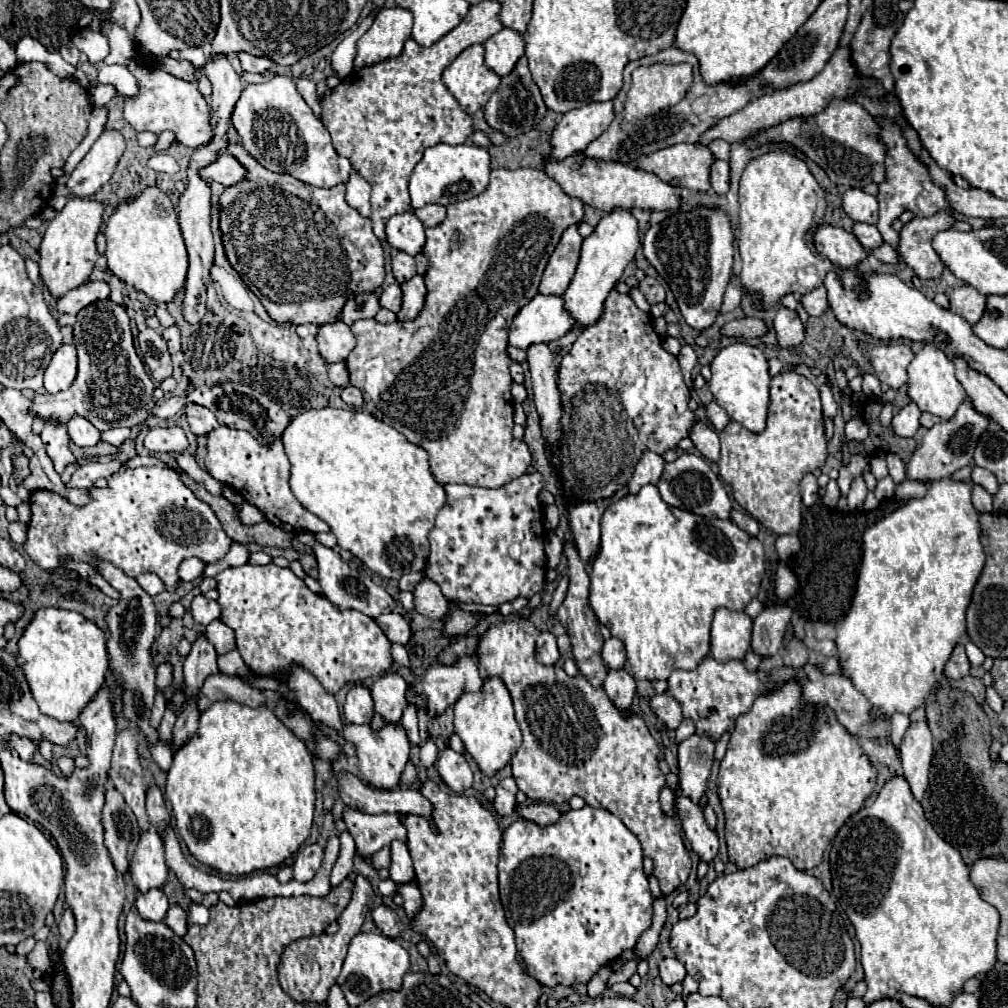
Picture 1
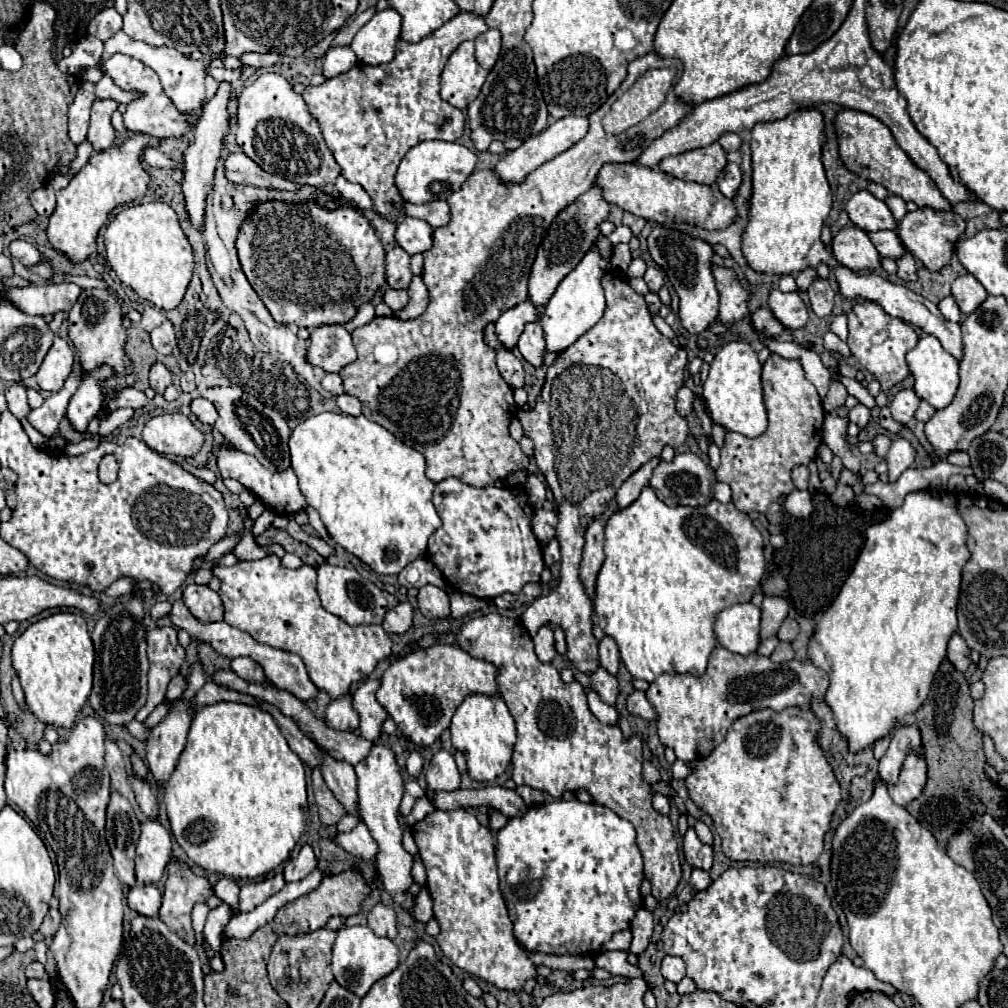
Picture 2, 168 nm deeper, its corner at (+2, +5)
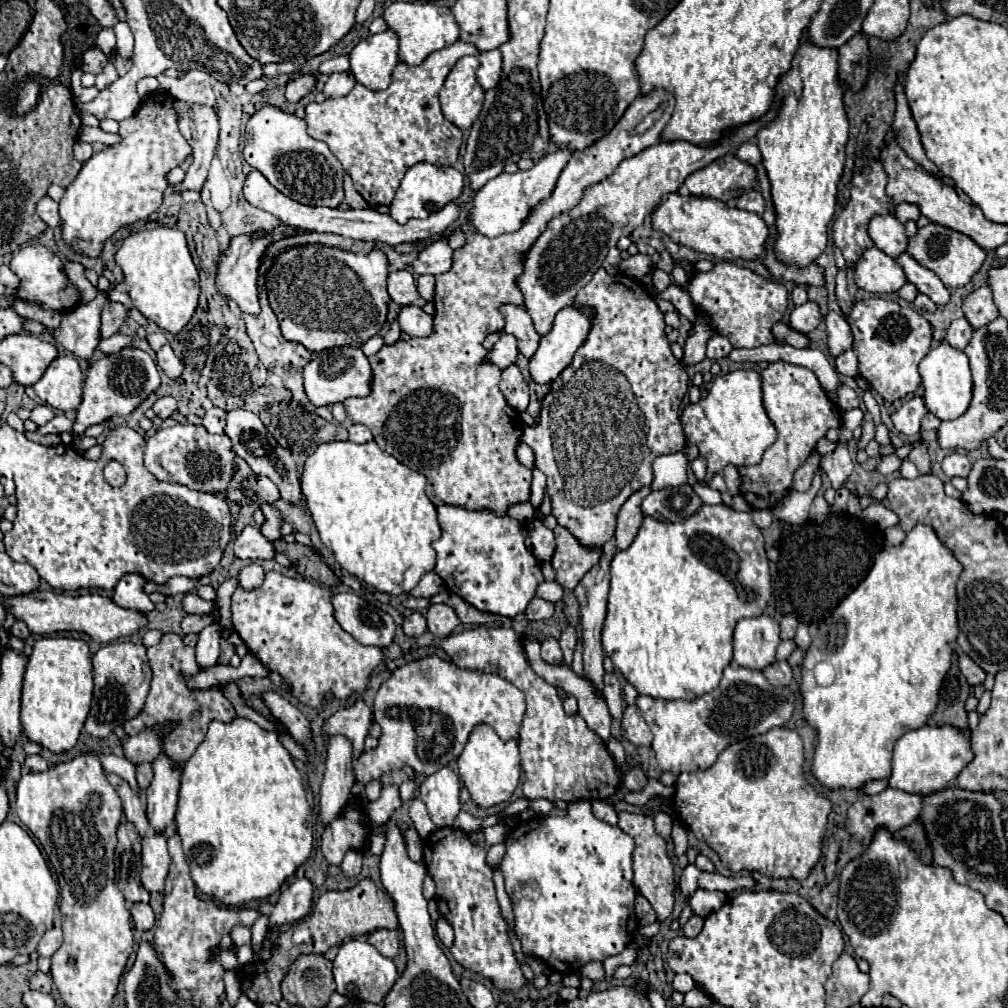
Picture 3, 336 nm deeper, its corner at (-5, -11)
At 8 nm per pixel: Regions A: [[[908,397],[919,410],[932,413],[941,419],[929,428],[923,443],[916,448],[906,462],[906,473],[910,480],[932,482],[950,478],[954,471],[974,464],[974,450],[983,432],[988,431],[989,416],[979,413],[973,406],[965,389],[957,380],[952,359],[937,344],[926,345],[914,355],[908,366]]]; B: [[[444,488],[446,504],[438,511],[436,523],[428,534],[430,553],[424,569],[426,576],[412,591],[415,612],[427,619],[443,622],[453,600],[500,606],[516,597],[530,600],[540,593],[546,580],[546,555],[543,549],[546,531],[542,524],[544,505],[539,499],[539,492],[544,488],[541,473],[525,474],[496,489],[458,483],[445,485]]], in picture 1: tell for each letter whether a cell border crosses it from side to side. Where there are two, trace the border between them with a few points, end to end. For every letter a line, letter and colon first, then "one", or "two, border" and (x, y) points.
A: two, border (965, 395), (952, 415), (947, 420), (941, 420)
B: two, border (426, 576), (439, 587), (449, 602)

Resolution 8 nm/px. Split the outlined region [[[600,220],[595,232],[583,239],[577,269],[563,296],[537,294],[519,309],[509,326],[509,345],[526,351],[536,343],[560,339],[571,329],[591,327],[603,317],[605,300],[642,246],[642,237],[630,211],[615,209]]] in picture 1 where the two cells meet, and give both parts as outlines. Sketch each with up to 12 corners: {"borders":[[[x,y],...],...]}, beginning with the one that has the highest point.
{"borders":[[[615,209],[583,239],[563,293],[573,329],[595,325],[642,246]],[[537,294],[513,317],[509,345],[526,351],[569,333],[563,296]]]}

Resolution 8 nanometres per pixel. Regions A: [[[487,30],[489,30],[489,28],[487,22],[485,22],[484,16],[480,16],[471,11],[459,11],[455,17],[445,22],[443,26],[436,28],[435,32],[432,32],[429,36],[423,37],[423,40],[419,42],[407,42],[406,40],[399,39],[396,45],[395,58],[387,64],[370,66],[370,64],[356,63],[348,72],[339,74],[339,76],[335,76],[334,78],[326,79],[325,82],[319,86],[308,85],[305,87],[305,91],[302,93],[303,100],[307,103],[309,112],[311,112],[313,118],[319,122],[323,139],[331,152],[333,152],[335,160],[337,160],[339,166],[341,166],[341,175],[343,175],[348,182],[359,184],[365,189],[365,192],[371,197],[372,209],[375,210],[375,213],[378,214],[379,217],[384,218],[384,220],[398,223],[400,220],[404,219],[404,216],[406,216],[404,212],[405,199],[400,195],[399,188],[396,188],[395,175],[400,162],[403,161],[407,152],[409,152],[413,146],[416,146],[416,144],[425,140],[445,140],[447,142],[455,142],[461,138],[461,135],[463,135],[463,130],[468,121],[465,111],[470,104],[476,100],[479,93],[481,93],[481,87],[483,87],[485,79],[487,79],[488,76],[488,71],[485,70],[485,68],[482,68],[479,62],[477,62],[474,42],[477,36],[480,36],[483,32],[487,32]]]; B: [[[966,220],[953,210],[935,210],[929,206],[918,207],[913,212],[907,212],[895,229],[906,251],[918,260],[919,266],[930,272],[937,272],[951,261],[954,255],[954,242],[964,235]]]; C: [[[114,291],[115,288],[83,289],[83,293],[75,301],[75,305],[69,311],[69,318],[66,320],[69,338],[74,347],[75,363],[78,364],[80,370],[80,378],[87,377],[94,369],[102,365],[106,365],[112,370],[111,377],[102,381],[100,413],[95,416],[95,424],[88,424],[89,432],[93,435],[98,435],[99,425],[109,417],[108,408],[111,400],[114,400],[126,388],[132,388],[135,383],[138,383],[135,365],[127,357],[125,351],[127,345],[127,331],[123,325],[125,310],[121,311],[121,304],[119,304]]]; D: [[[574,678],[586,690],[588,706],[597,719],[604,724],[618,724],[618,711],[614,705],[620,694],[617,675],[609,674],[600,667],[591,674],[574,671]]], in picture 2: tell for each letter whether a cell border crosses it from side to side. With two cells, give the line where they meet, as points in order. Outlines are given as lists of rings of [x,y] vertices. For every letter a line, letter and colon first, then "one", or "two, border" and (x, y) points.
A: two, border (473, 41), (463, 41), (450, 54), (442, 67), (439, 77), (440, 96), (464, 111)
B: one
C: one
D: two, border (586, 691), (592, 689), (602, 701), (613, 705)

